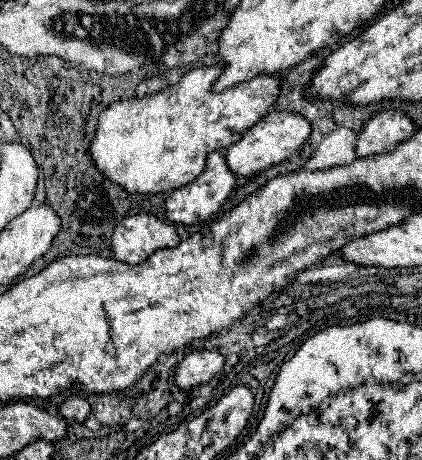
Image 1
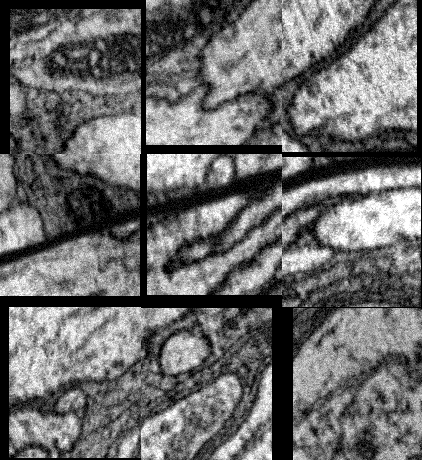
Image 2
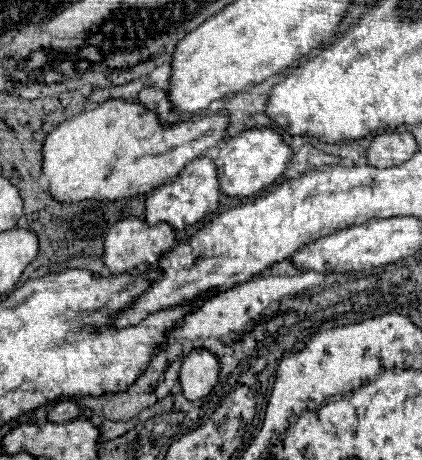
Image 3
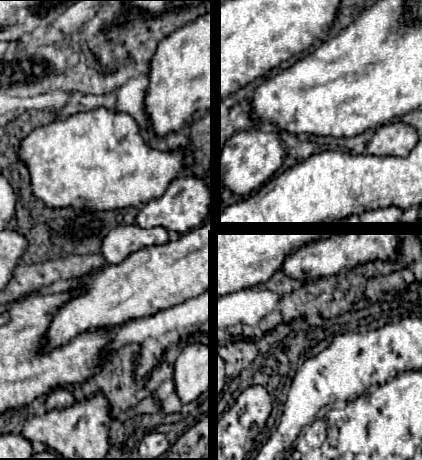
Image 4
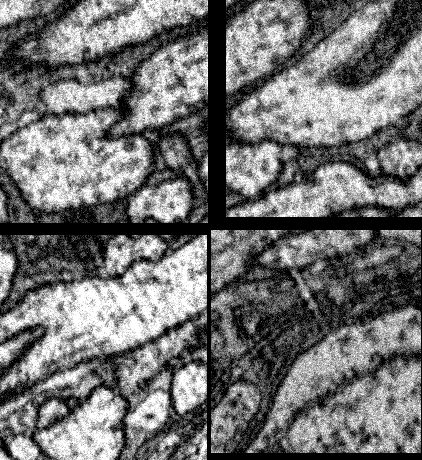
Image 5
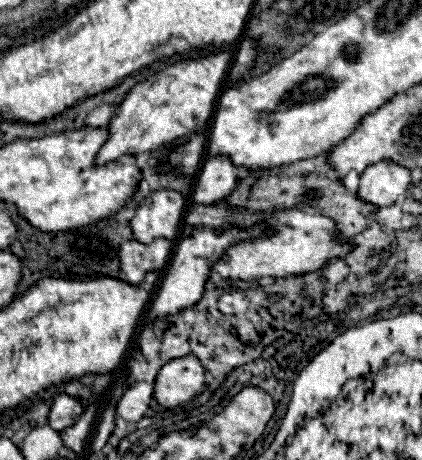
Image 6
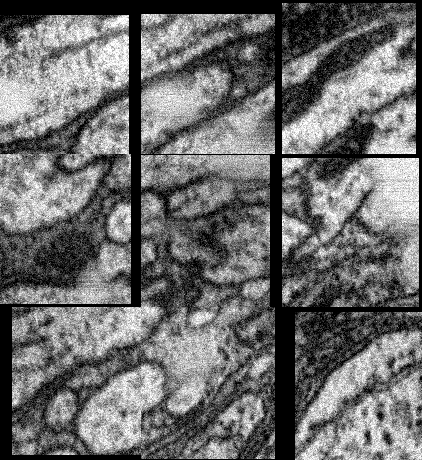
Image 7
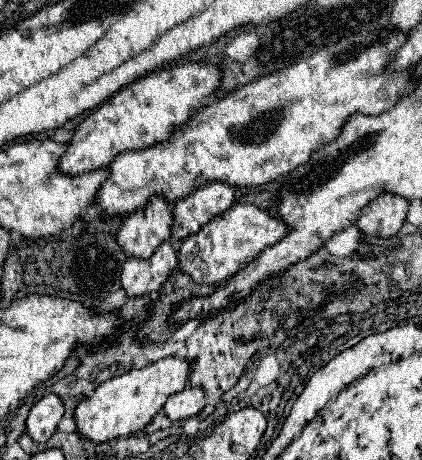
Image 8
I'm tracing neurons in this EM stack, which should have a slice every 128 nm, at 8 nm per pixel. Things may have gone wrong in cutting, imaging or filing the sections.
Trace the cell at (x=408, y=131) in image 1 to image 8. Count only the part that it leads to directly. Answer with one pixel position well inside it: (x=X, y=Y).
(x=382, y=219)

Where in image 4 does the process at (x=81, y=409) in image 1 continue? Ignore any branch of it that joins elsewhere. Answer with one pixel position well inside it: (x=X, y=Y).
(x=63, y=398)

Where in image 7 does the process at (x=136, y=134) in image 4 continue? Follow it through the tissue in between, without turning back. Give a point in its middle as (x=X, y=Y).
(x=18, y=177)

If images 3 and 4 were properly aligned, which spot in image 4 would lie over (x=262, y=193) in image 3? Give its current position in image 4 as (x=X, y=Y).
(x=269, y=180)

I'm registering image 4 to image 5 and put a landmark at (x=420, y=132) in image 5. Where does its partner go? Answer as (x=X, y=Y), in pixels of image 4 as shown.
(x=411, y=129)

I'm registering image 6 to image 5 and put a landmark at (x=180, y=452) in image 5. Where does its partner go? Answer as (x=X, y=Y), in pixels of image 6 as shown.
(x=164, y=440)

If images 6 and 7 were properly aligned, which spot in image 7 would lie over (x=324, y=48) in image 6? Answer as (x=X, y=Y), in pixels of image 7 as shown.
(x=324, y=55)

